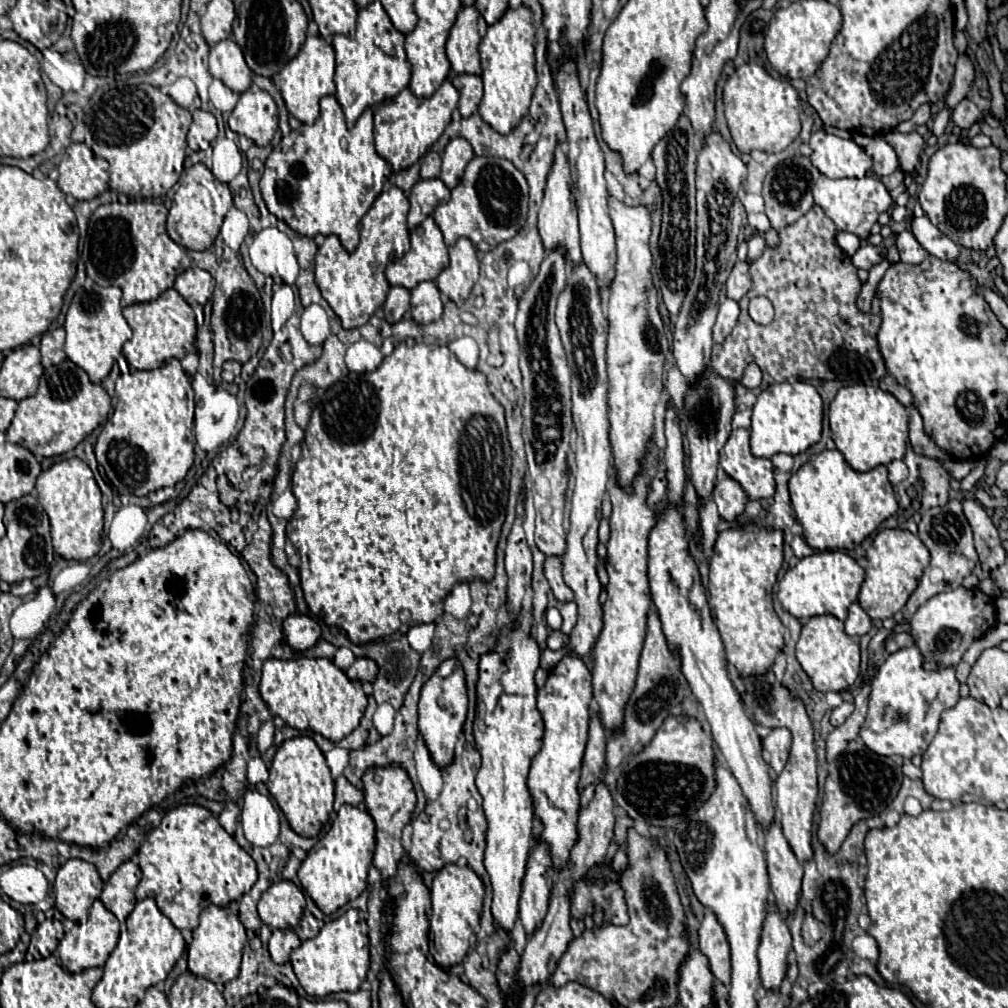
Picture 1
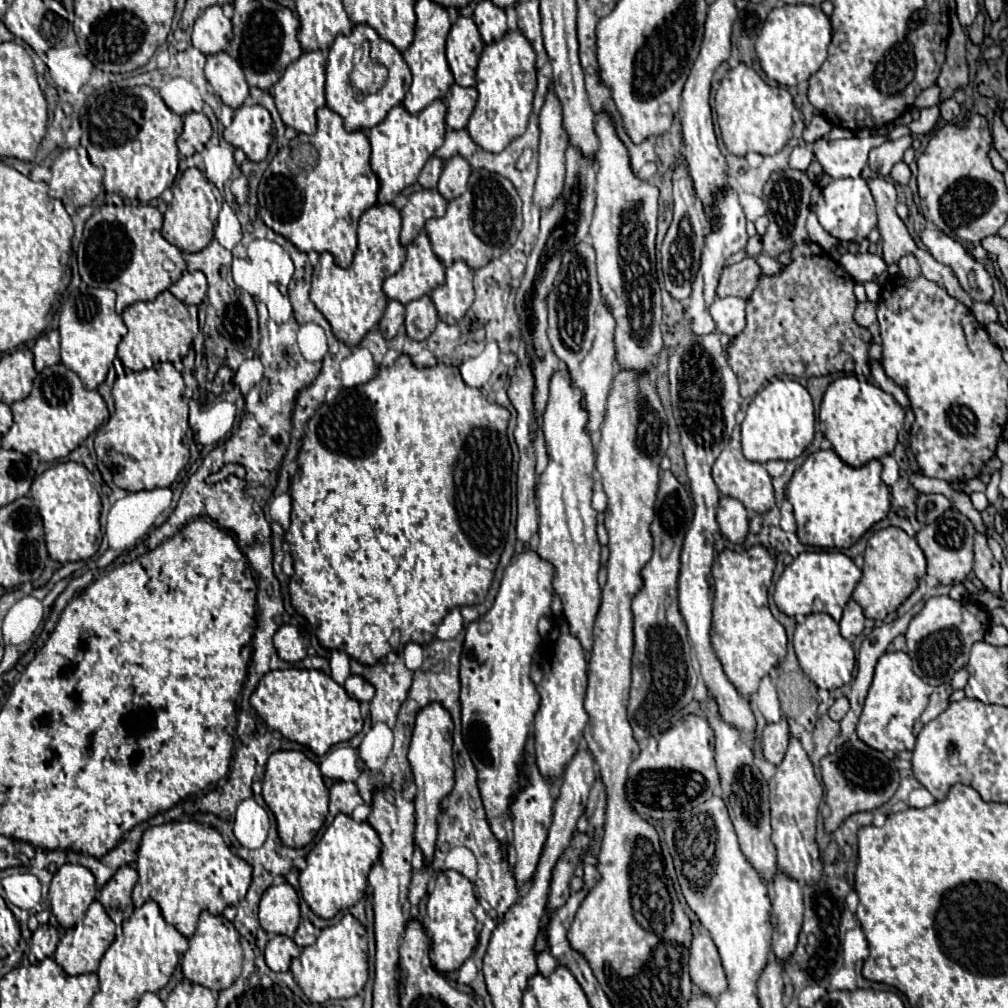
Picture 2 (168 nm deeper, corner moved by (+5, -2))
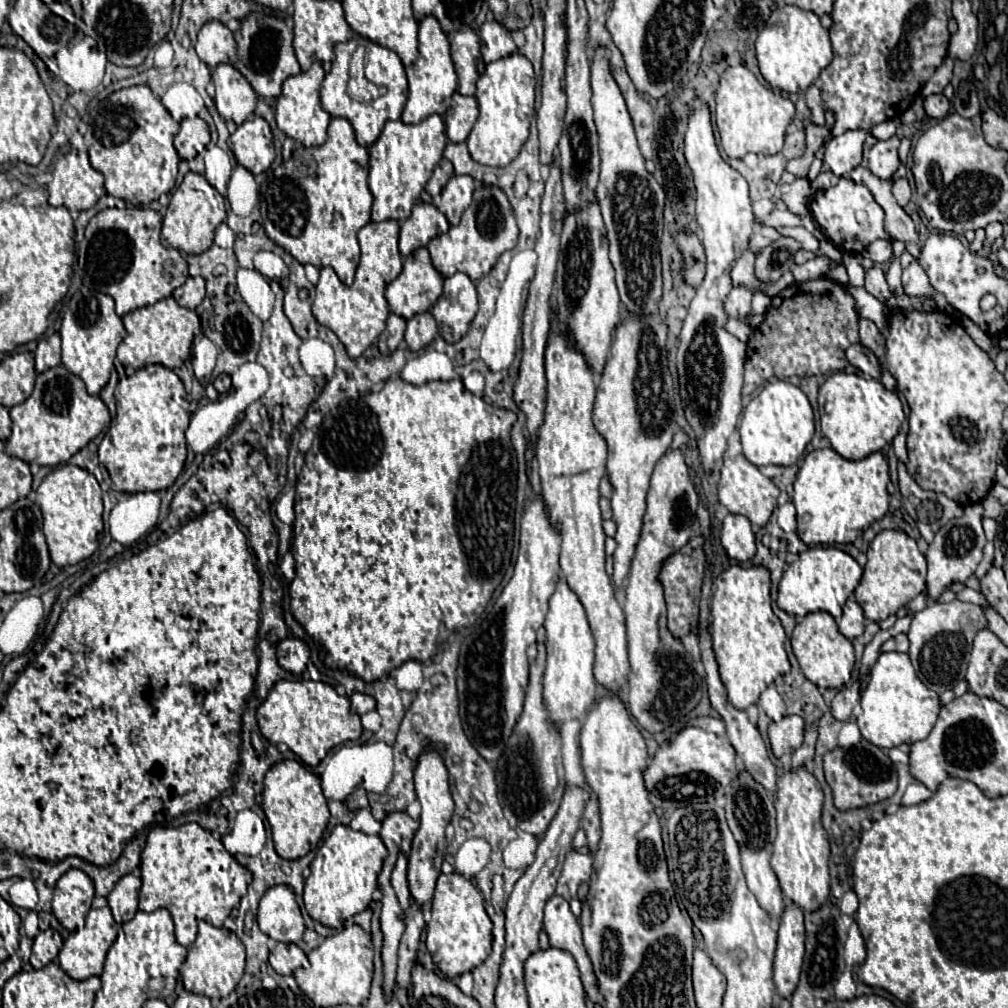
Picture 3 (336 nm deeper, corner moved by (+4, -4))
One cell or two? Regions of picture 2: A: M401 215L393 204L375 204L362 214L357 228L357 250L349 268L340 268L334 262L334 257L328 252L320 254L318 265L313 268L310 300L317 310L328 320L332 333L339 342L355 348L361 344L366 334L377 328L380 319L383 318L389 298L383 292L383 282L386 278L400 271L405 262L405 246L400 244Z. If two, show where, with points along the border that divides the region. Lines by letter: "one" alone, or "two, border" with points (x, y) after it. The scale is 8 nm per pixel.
A: one

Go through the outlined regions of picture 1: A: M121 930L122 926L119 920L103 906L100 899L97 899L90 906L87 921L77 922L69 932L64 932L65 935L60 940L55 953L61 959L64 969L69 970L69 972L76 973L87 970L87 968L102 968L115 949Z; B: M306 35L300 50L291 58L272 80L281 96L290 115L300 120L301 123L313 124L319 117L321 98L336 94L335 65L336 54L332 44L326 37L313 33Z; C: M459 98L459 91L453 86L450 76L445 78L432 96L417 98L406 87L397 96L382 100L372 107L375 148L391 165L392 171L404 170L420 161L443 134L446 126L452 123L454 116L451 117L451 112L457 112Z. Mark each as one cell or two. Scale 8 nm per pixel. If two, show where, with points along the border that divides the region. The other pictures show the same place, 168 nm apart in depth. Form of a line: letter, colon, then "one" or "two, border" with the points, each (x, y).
A: one
B: one
C: one

